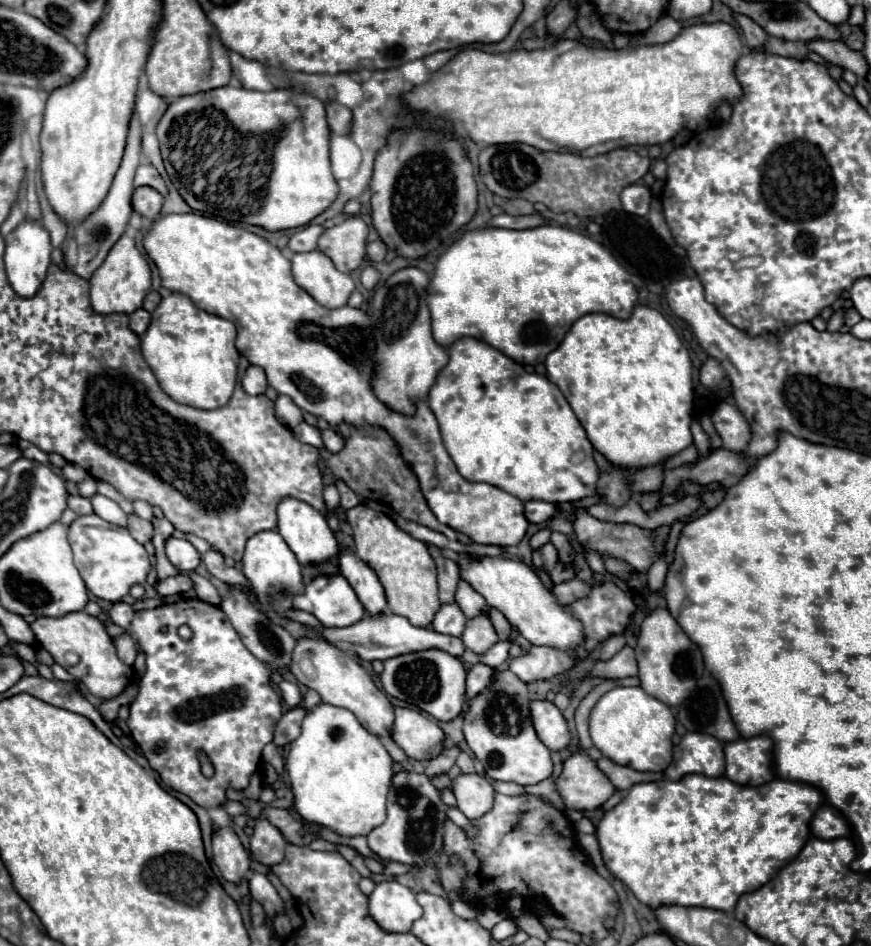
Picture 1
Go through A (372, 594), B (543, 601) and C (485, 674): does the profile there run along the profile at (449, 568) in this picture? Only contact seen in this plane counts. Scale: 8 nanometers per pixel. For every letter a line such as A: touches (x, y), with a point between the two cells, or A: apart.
A: apart
B: touches (458, 569)
C: apart

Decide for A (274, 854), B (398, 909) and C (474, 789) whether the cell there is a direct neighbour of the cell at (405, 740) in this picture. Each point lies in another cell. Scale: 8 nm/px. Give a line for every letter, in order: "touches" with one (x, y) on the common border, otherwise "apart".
A: apart
B: apart
C: apart

